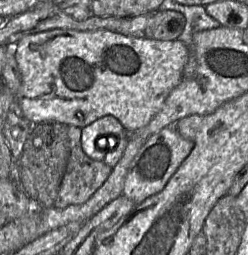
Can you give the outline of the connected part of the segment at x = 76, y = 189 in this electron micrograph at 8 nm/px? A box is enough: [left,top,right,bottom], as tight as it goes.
[54,125,112,207]

